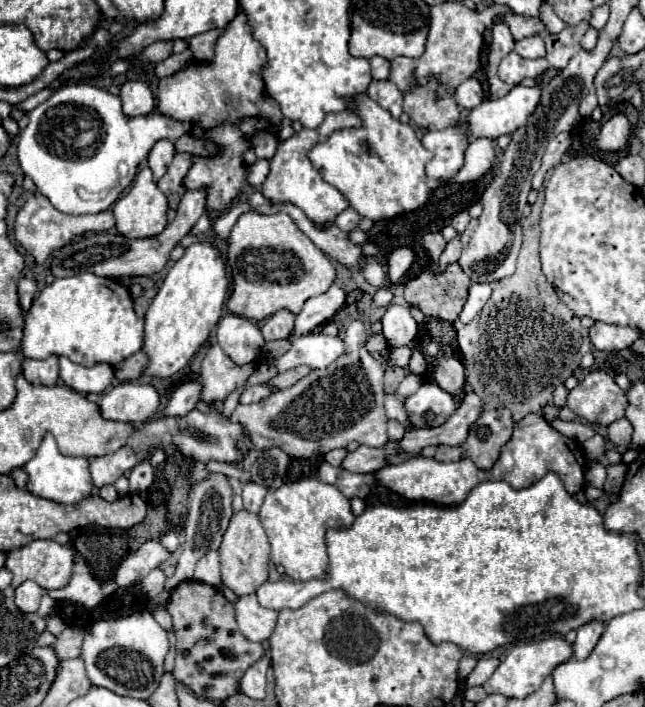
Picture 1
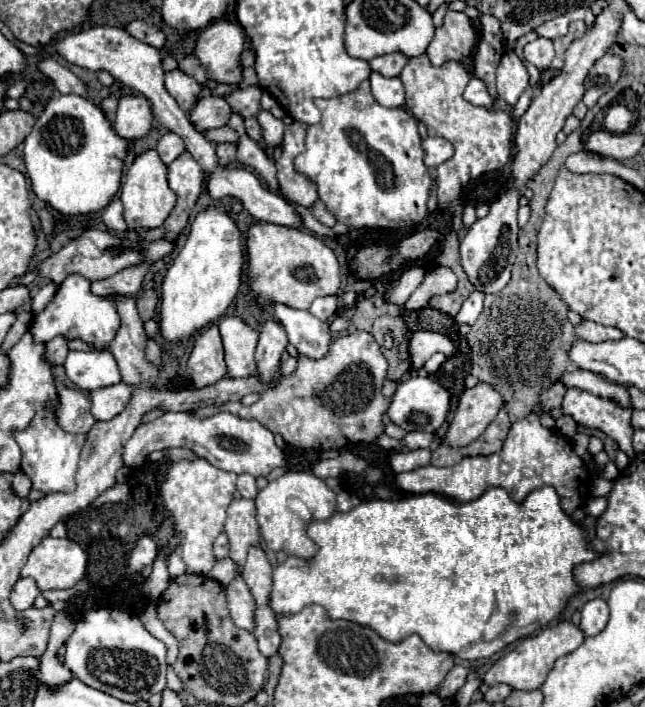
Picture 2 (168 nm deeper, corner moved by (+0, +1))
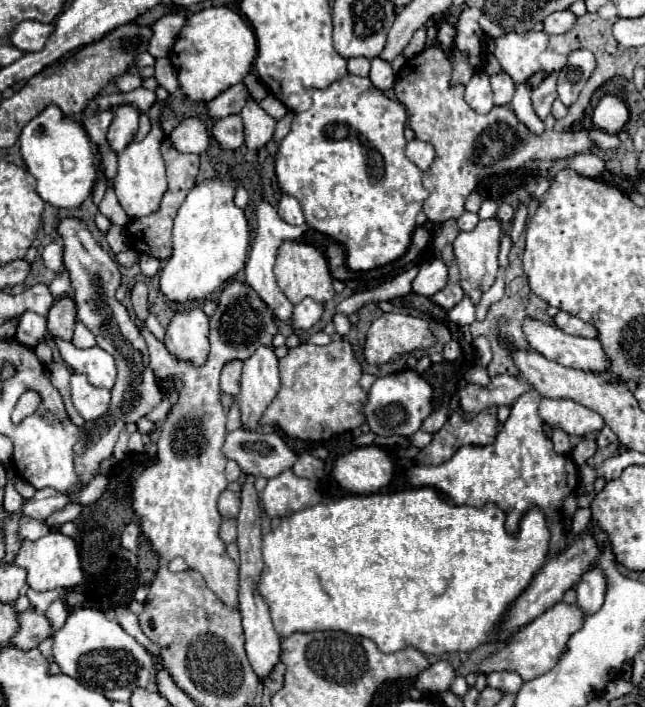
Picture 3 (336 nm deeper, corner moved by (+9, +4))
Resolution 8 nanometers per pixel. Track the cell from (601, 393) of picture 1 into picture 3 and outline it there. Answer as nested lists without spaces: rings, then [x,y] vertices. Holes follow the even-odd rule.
[[[543,399],[539,405],[539,415],[551,429],[561,429],[567,435],[577,437],[599,431],[605,425],[599,413],[573,399]]]

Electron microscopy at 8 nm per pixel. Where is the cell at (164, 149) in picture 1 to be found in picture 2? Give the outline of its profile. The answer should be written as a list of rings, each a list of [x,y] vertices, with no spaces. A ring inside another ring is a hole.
[[[166,132],[156,144],[156,152],[158,152],[160,160],[168,166],[184,152],[184,142],[180,136],[174,136],[174,132]]]

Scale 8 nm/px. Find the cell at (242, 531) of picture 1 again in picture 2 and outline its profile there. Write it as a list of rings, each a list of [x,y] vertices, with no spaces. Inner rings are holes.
[[[234,500],[228,506],[228,518],[224,524],[224,532],[230,542],[230,560],[242,572],[248,550],[252,546],[260,546],[260,530],[256,522],[254,500]]]

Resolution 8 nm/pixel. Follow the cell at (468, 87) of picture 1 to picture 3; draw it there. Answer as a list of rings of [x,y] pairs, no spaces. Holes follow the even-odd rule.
[[[477,71],[473,75],[473,79],[465,85],[465,101],[477,113],[489,113],[495,107],[491,83],[489,83],[489,77],[483,71]]]

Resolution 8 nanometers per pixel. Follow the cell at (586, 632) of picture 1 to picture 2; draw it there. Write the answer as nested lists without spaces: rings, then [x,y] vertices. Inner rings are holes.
[[[594,598],[594,600],[590,600],[590,602],[586,602],[584,604],[584,608],[582,608],[582,620],[580,620],[580,630],[584,632],[584,636],[586,638],[590,638],[590,636],[596,636],[596,634],[600,634],[604,628],[606,628],[606,624],[608,624],[608,604],[604,602],[604,600],[600,600],[600,598]]]

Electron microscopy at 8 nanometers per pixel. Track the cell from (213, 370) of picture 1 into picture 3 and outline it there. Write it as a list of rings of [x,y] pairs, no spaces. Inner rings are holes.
[[[199,307],[173,313],[167,331],[165,347],[181,359],[189,359],[195,365],[203,365],[209,355],[209,317]]]

